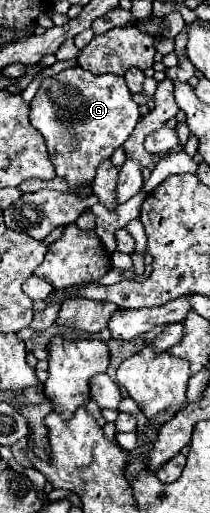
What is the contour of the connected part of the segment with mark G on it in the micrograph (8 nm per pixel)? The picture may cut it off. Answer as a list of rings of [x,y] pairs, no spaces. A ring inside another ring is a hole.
[[[71,67],[57,75],[45,77],[31,101],[31,125],[45,137],[47,151],[51,157],[51,163],[55,165],[55,171],[59,177],[67,179],[69,189],[75,191],[81,197],[87,197],[91,191],[91,181],[95,177],[95,169],[101,161],[109,159],[117,147],[125,143],[125,139],[131,135],[139,121],[139,107],[131,99],[131,91],[127,89],[127,83],[121,75],[95,75],[85,69]]]

